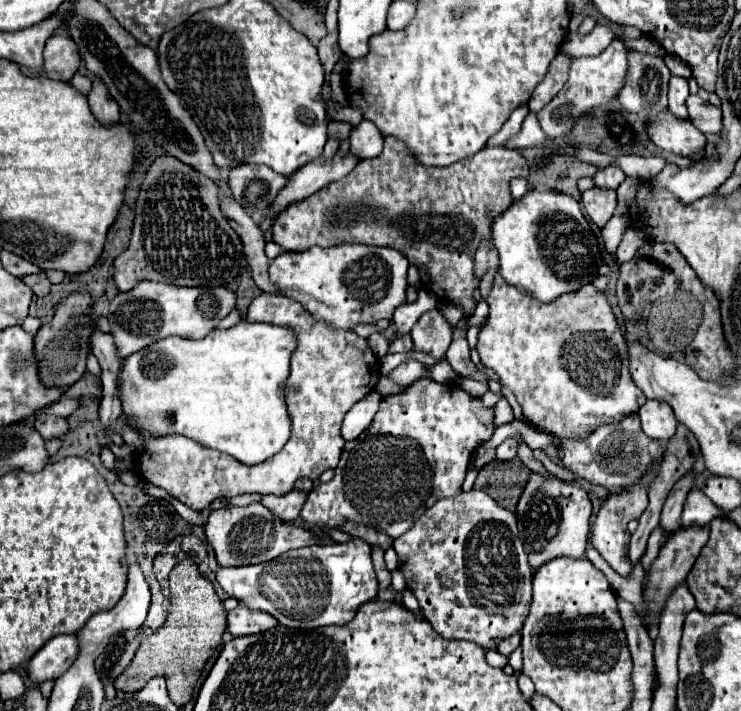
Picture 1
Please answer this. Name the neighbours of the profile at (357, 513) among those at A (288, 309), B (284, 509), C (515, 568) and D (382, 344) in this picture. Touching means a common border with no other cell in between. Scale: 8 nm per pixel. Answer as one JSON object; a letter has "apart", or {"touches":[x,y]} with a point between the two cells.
{"A":{"touches":[340,455]},"B":{"touches":[302,505]},"C":{"touches":[425,513]},"D":"apart"}

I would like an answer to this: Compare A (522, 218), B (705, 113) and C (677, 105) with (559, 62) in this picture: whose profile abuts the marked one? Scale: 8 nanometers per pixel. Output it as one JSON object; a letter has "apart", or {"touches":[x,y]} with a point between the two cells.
{"A":"apart","B":"apart","C":"apart"}

